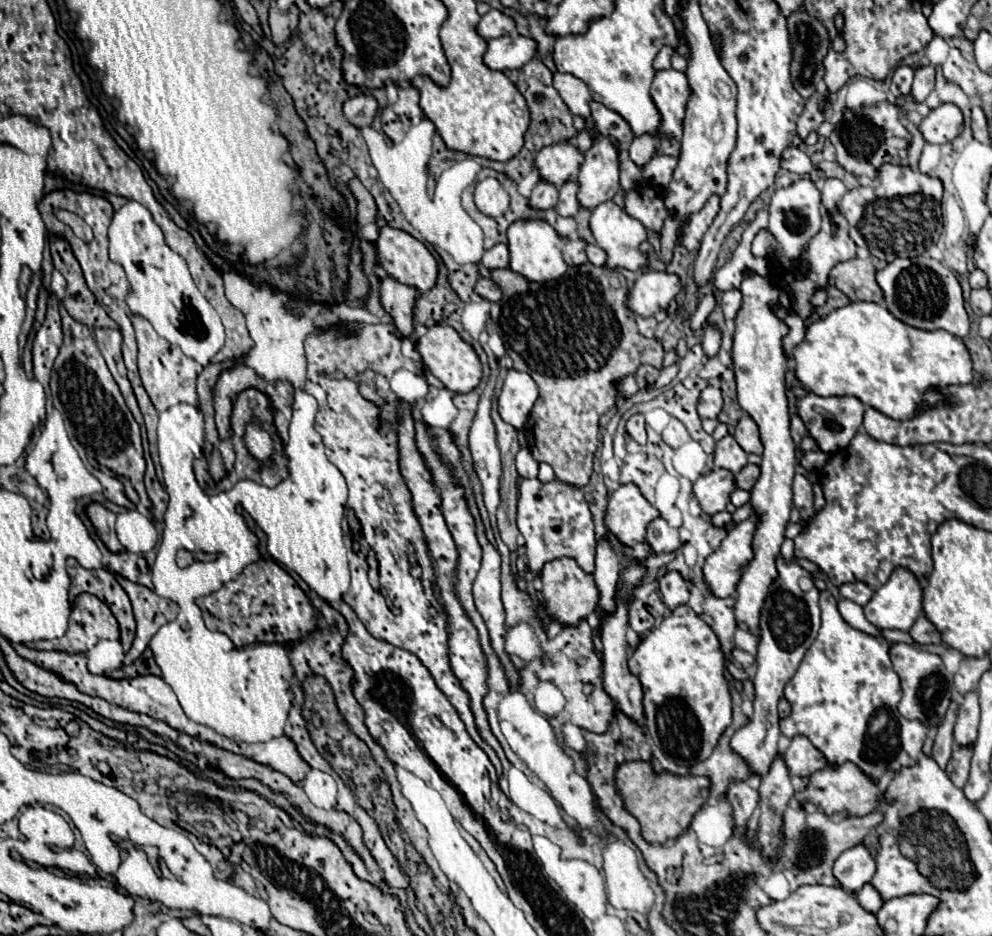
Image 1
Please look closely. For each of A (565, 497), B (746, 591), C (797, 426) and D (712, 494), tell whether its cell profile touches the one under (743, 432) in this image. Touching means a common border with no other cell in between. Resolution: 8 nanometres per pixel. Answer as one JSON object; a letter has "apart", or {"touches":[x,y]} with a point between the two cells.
{"A":"apart","B":{"touches":[757,430]},"C":"apart","D":"apart"}

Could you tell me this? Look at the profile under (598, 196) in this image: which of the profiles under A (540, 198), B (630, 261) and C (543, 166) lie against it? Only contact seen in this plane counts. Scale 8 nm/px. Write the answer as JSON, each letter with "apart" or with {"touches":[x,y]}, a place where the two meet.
{"A":"apart","B":{"touches":[601,203]},"C":{"touches":[579,167]}}

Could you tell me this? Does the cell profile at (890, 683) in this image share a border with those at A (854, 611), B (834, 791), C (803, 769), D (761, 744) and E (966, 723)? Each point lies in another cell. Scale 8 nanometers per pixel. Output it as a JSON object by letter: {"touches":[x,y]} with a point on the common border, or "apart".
{"A":{"touches":[852,624]},"B":{"touches":[858,769]},"C":{"touches":[812,745]},"D":{"touches":[808,646]},"E":"apart"}

